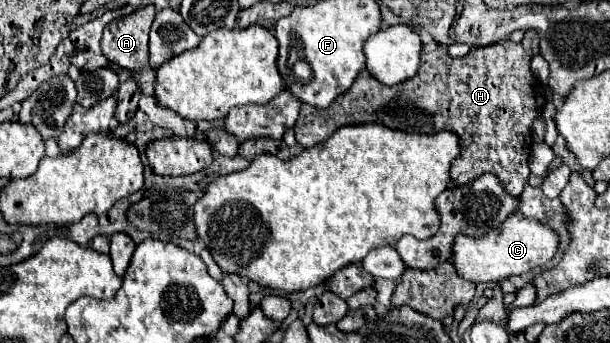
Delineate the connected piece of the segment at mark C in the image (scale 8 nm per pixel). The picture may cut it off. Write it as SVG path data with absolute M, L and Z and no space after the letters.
M515 213L509 215L499 229L489 231L483 239L471 239L467 235L459 235L453 247L453 265L457 267L459 275L475 283L485 283L485 281L499 283L509 279L511 275L523 275L535 267L547 265L557 255L557 245L559 245L559 235L549 225L537 221L535 217L525 217L521 213Z

